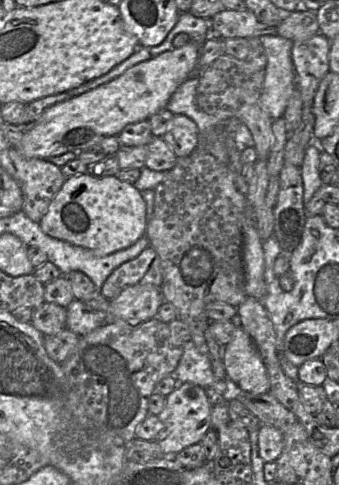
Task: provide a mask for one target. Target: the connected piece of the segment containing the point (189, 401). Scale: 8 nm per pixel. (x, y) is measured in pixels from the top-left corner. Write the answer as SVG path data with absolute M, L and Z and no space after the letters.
M189 382L179 383L166 396L164 408L157 417L163 424L163 430L156 442L164 455L175 455L192 444L200 443L211 429L211 408L205 388Z

